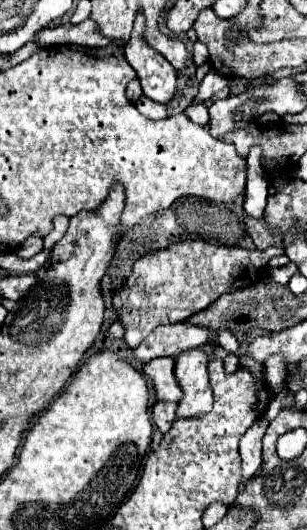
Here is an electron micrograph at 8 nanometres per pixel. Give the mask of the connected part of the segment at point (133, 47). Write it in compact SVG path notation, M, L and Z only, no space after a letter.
M138 17L134 23L132 39L128 41L124 53L128 63L134 67L142 91L148 99L156 103L168 103L176 93L176 69L152 47L148 47L142 39L144 31L144 17Z

